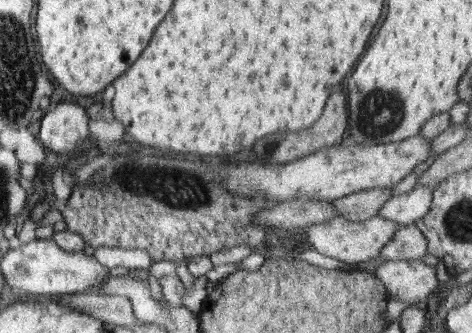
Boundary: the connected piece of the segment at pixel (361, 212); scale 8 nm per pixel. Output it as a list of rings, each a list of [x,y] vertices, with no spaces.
[[[370,188],[354,192],[348,196],[338,197],[329,202],[329,207],[336,215],[343,216],[352,222],[362,222],[376,216],[384,203],[390,203],[391,188]]]

